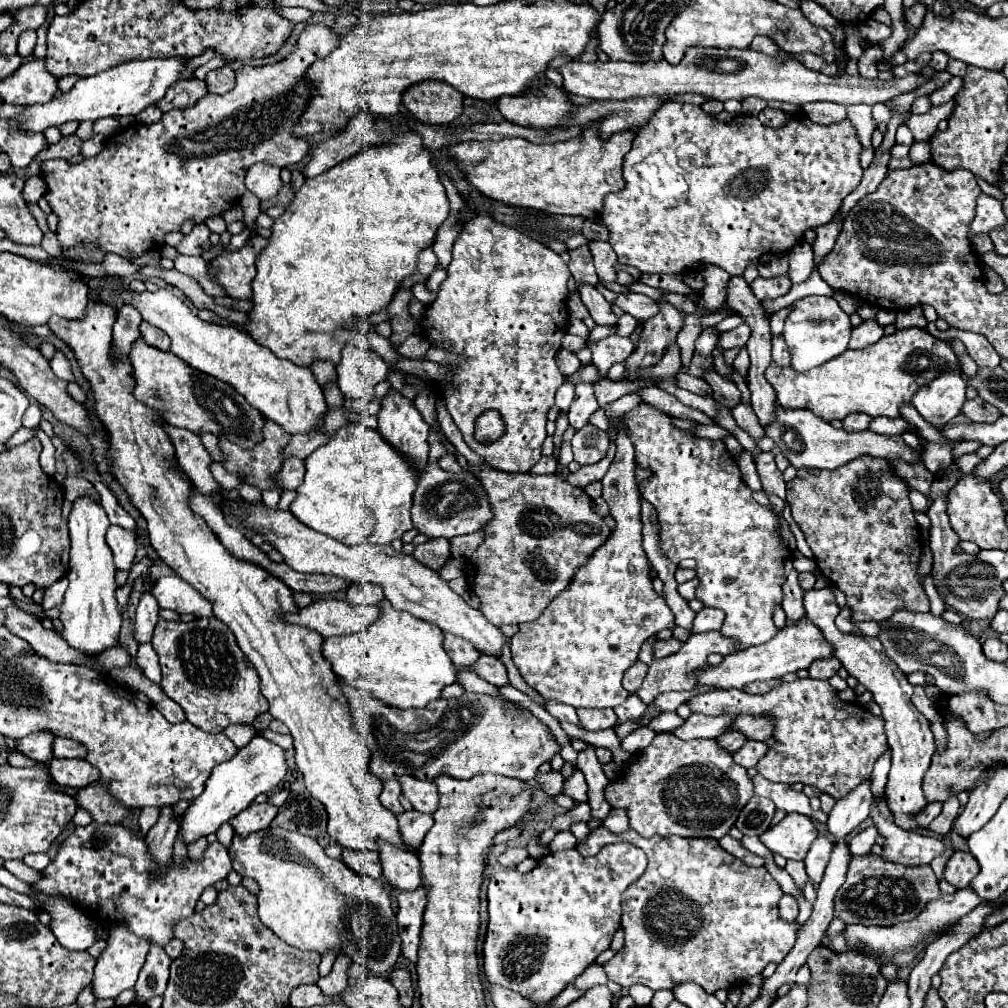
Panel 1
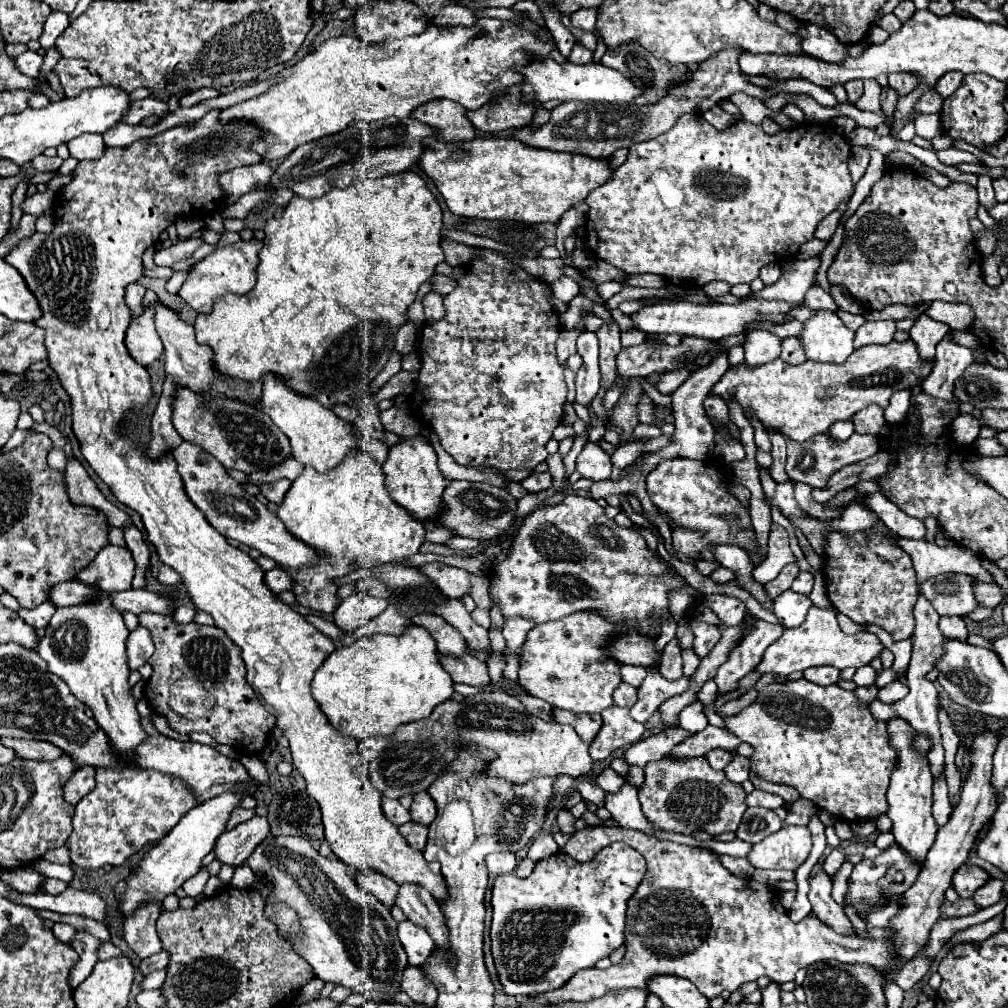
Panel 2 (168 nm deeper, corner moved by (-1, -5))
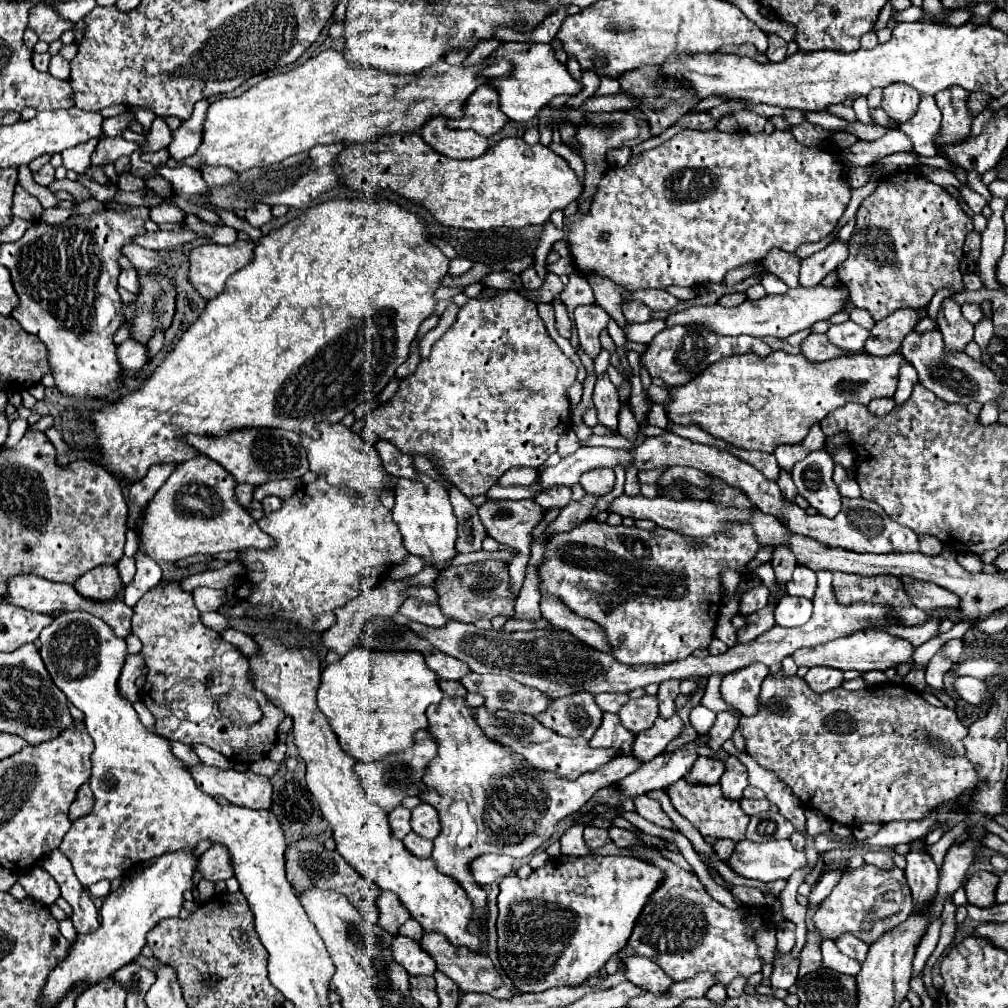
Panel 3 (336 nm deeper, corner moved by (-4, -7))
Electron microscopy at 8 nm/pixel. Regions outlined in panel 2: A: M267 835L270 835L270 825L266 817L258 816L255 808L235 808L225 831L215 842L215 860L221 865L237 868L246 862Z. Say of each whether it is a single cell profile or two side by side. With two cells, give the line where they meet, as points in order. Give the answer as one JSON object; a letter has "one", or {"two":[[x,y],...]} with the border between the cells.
{"A":{"two":[[256,815],[240,823],[225,831]]}}

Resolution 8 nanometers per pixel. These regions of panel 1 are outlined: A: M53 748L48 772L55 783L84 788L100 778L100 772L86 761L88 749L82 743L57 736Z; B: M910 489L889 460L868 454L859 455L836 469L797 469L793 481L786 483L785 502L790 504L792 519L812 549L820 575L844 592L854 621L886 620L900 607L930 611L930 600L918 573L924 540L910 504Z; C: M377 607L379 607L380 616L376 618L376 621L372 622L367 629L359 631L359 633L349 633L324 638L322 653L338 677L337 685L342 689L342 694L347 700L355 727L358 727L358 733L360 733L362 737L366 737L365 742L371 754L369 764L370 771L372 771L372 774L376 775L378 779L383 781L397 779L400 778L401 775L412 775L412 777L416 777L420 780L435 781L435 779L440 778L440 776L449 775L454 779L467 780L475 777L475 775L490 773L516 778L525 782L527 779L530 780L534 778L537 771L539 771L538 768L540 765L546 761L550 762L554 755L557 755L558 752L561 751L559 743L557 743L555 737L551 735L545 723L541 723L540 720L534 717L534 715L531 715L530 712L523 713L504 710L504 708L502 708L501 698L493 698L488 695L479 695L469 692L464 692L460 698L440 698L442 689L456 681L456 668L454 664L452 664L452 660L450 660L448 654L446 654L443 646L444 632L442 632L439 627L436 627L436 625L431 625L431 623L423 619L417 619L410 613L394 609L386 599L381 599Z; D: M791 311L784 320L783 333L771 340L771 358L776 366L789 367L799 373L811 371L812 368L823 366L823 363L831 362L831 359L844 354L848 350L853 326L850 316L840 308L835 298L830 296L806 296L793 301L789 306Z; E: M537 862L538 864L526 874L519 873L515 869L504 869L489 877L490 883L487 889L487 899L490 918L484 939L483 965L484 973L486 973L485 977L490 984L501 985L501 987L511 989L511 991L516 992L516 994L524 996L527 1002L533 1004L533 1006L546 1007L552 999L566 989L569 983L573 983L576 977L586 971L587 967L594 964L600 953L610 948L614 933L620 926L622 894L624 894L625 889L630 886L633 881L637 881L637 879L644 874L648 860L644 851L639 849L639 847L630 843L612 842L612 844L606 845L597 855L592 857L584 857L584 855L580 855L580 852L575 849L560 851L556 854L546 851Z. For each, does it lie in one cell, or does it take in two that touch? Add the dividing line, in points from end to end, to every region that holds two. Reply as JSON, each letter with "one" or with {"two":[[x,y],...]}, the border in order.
{"A":{"two":[[53,758],[69,757],[84,758]]},"B":"one","C":{"two":[[338,679],[355,686],[365,694],[400,708],[423,707],[439,698]]},"D":{"two":[[782,334],[788,350],[791,365]]},"E":"one"}

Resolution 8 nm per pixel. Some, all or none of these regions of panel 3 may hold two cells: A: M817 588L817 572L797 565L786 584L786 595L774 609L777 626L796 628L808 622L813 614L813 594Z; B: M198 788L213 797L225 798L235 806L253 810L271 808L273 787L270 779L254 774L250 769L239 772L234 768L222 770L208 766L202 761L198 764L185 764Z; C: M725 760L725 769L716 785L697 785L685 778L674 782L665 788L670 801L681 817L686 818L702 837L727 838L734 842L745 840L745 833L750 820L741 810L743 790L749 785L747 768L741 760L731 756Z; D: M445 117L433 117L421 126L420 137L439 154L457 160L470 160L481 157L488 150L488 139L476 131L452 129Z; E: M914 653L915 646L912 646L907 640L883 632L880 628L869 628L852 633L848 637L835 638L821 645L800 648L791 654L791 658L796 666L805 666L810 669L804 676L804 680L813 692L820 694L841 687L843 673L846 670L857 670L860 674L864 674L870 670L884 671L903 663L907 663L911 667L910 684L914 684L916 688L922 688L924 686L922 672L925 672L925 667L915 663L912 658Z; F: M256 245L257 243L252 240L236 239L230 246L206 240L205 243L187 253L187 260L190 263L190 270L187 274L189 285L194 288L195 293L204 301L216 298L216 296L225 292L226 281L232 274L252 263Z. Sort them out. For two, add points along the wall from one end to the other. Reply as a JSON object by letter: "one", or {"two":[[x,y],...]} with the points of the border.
{"A":{"two":[[787,592],[789,595],[812,599]]},"B":"one","C":{"two":[[719,783],[725,797],[740,801]]},"D":"one","E":{"two":[[810,669],[815,665],[822,665],[835,667],[843,672]]},"F":"one"}

